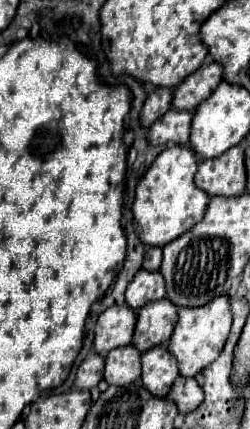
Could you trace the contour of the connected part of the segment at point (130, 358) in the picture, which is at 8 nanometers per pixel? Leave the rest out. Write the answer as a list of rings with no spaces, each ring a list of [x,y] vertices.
[[[133,345],[109,351],[105,359],[105,381],[109,385],[129,385],[141,375],[141,353]]]

